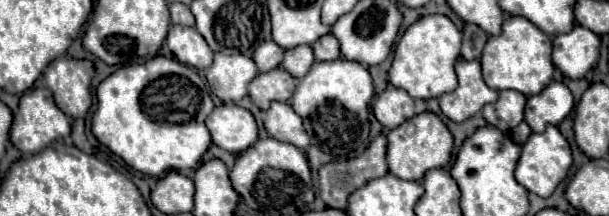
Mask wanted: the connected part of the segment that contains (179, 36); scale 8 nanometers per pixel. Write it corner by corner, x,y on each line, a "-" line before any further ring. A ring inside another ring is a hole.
172,26
166,36
168,50
182,62
198,70
206,70
212,64
212,50
206,40
196,32
196,28
188,26

